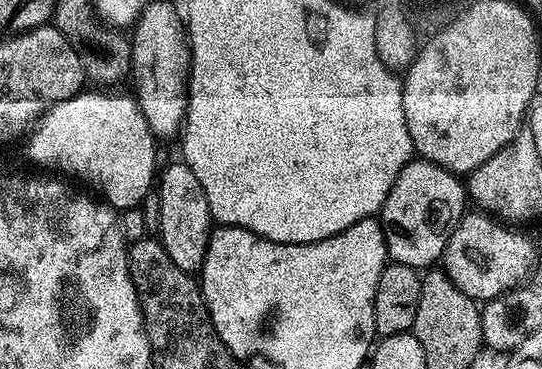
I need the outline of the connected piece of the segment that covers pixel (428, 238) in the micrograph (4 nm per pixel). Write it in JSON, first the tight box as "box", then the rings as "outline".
{"box":[381,162,469,268],"outline":[[[407,162],[393,188],[389,188],[389,196],[381,211],[388,259],[416,268],[434,267],[442,259],[449,236],[463,219],[468,206],[469,195],[455,172],[432,162]]]}

